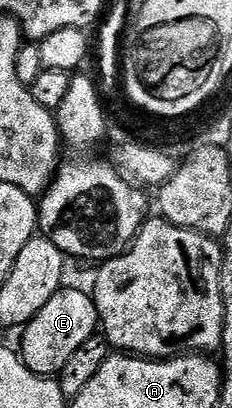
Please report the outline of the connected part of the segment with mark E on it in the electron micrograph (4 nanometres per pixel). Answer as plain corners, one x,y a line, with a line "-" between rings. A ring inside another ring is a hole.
64,286
60,288
41,310
22,329
23,348
21,355
25,366
33,370
33,374
48,378
58,377
61,366
69,362
69,358
89,338
96,335
100,327
99,311
95,305
95,297
90,291
82,292
79,288

